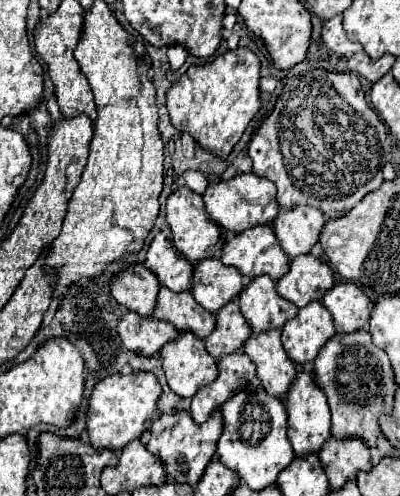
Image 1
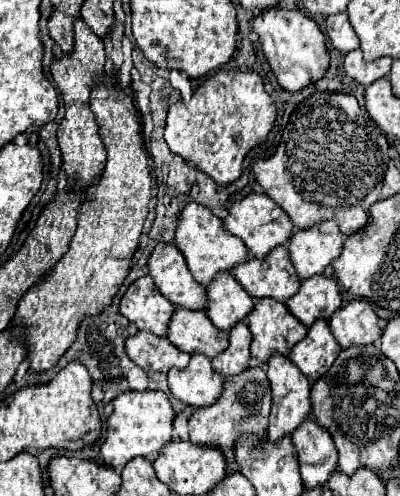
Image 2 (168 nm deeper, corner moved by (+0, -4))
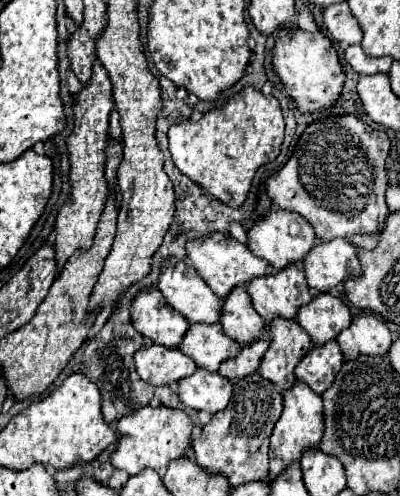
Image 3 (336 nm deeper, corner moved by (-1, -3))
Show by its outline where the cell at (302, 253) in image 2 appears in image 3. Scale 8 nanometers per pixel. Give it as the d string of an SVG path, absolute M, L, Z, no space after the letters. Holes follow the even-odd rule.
M334 238L332 242L316 242L316 246L308 250L302 262L308 286L320 292L328 292L348 276L358 276L360 262L356 254L356 246L344 238Z

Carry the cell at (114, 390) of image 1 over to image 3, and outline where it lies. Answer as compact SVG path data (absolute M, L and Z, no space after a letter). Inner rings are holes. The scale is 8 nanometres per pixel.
M164 404L156 408L154 406L138 408L118 420L118 446L110 454L110 462L114 468L120 468L130 476L138 474L142 468L154 470L166 468L170 460L184 456L184 450L190 446L190 434L192 434L192 420L184 410L168 408Z

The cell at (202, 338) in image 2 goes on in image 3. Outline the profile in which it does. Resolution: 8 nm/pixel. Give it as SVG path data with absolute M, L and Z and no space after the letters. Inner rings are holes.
M190 324L188 334L184 334L184 342L178 346L186 356L194 358L194 362L210 372L216 372L220 362L234 358L240 352L240 344L228 338L220 324L204 326L204 324Z

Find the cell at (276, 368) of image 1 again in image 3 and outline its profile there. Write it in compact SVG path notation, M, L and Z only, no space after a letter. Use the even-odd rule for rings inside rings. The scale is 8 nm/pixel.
M296 380L290 390L282 392L282 398L284 398L284 410L270 436L270 474L268 474L268 478L276 478L290 462L300 460L304 450L318 448L322 432L324 432L320 394L312 392L312 388L302 386L302 382Z

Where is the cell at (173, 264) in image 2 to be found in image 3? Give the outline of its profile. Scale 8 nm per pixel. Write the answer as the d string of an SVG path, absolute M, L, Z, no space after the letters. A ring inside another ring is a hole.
M168 256L160 260L160 280L158 280L158 290L164 294L166 302L178 310L182 316L188 318L188 322L204 322L212 324L220 320L222 314L222 302L220 298L210 290L210 286L198 276L198 272L182 258Z

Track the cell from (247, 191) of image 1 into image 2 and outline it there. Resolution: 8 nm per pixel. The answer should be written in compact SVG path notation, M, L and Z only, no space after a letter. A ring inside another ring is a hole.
M251 193L245 199L233 203L229 215L223 221L223 227L231 235L237 235L247 245L249 253L255 255L257 259L267 257L279 245L287 245L287 241L293 237L295 231L295 225L289 219L289 215L283 209L279 209L277 203L273 203L267 195L259 195L259 193Z

